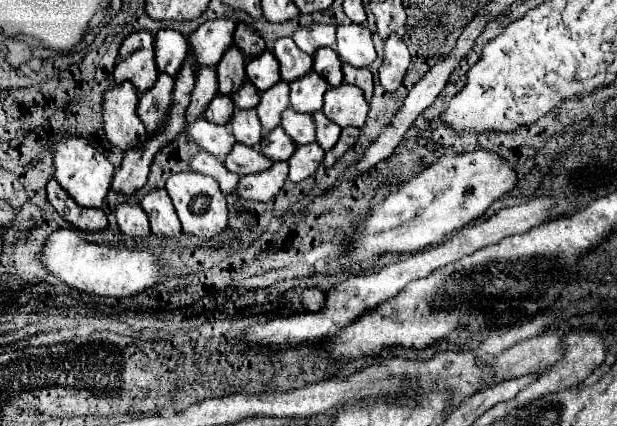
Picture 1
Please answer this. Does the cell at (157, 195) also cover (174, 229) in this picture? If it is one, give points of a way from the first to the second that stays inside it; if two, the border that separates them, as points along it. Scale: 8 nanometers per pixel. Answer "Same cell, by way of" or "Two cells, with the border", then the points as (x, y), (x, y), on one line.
Same cell, by way of (165, 212)

